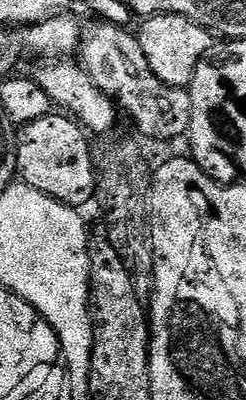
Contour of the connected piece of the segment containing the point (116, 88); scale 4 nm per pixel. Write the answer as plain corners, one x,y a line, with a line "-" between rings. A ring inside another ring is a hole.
99,24
95,31
86,35
81,46
81,65
99,89
104,90
117,103
118,109
135,121
135,126
147,138
156,138
159,142
167,142
170,138
179,138
191,129
191,95
182,86
170,86
161,80
149,68
149,60
145,60
145,52
141,52
138,37
130,29
122,26

